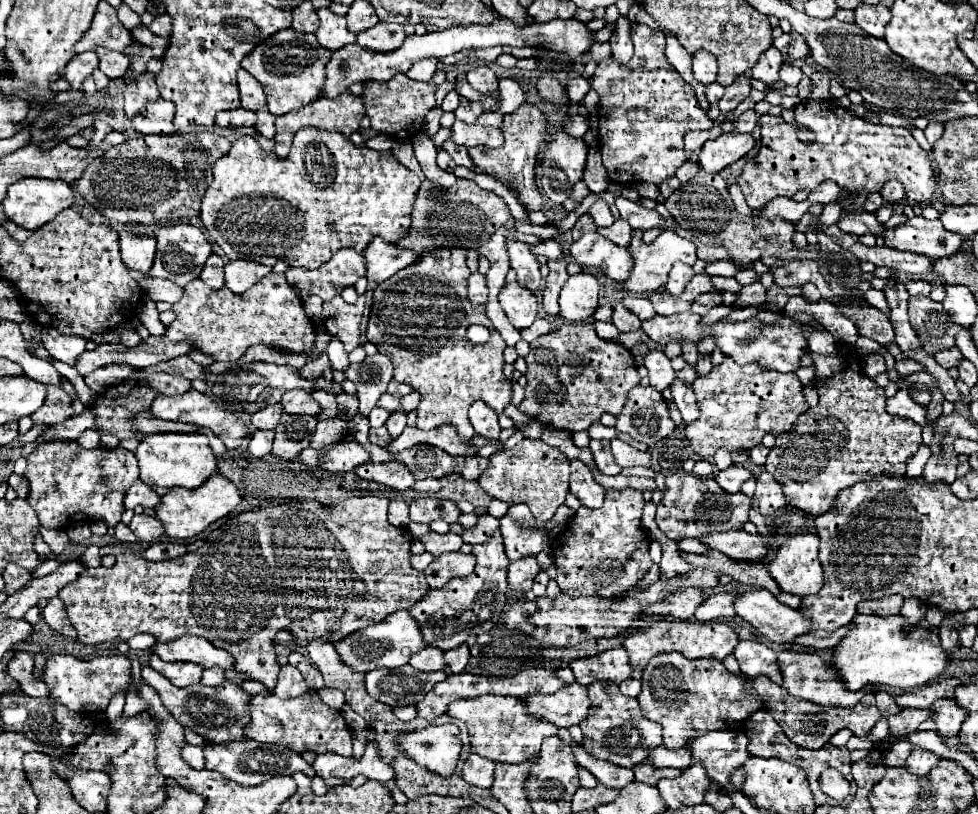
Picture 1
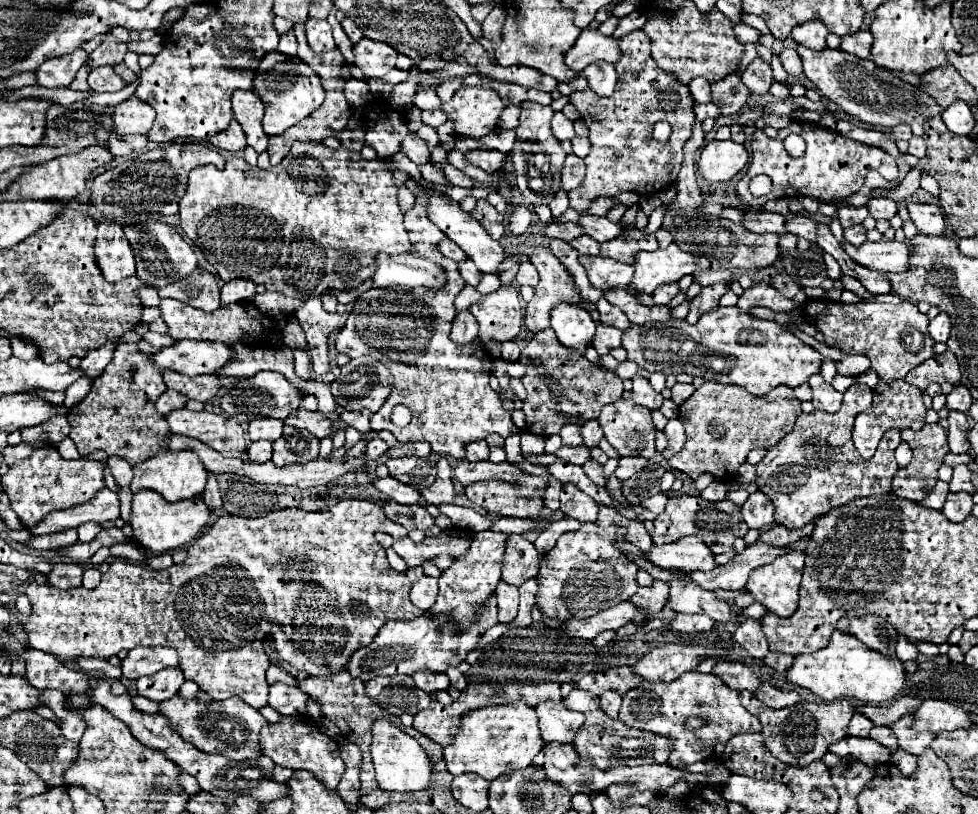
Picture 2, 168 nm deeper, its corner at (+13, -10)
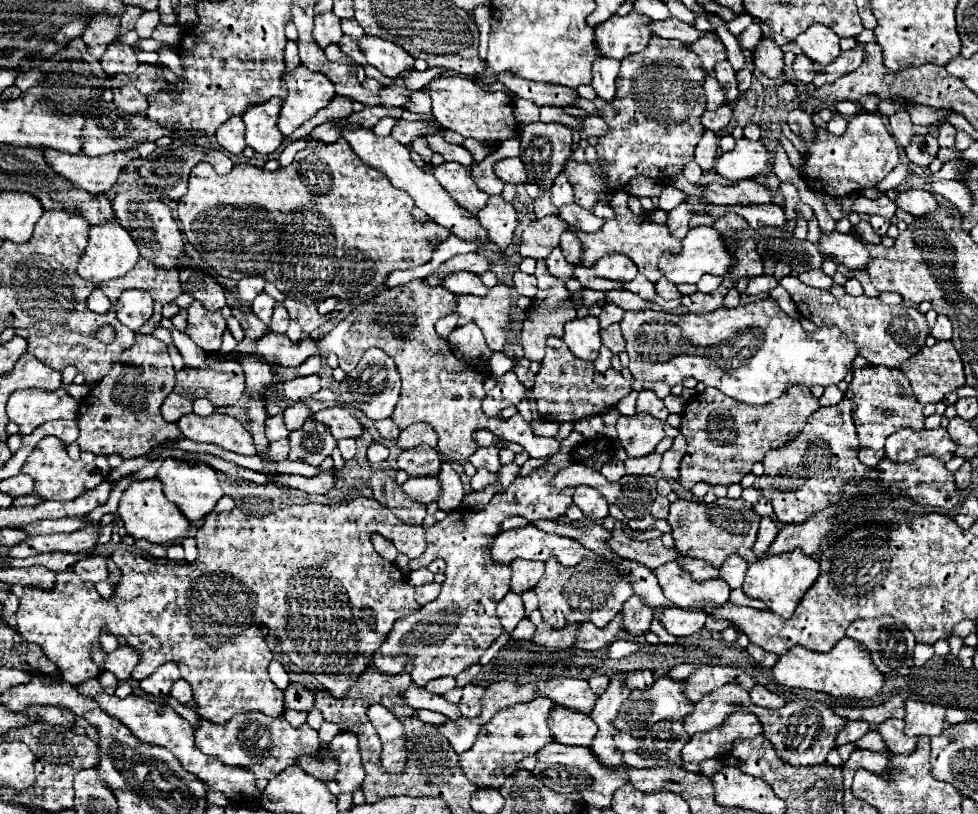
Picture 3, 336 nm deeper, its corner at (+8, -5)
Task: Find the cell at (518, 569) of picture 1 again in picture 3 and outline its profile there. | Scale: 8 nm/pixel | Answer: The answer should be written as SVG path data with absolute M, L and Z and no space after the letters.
M508 592L508 594L504 596L504 600L498 604L496 614L498 614L498 618L500 618L500 624L502 624L504 632L510 634L510 632L516 628L516 624L526 616L520 594Z

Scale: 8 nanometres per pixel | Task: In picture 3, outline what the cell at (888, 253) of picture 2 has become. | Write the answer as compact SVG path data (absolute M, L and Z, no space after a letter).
M836 230L832 234L822 234L818 240L818 248L822 256L838 260L846 268L866 268L866 264L870 262L868 250L860 240Z

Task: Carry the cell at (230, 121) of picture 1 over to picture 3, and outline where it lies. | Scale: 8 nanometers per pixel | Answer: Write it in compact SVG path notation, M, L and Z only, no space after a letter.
M230 116L218 130L216 130L216 140L218 144L230 152L230 154L240 154L246 148L244 142L246 126L242 122L242 116Z

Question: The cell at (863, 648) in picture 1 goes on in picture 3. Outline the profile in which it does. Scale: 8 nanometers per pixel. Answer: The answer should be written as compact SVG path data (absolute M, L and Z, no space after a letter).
M842 638L828 654L794 646L778 658L772 668L772 676L782 686L826 692L836 698L872 698L884 684L884 676L870 664L870 654L862 648L862 644L850 638Z

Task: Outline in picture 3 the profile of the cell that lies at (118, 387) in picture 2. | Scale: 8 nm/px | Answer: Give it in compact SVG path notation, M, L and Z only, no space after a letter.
M138 334L138 342L126 350L122 358L124 360L114 364L108 376L94 384L90 394L80 402L80 436L76 444L80 450L88 450L92 454L118 454L128 460L144 456L166 440L174 440L180 432L156 432L166 424L162 420L160 406L174 388L174 368L166 344L154 336Z

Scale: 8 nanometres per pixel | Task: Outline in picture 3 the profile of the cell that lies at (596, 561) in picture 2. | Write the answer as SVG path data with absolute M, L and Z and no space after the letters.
M546 560L546 572L534 592L540 600L540 612L548 626L560 630L566 624L574 622L592 622L596 628L604 628L620 610L622 604L634 594L630 584L614 572L614 568L606 568L608 564L590 564L584 560L578 568L562 568L558 560Z

